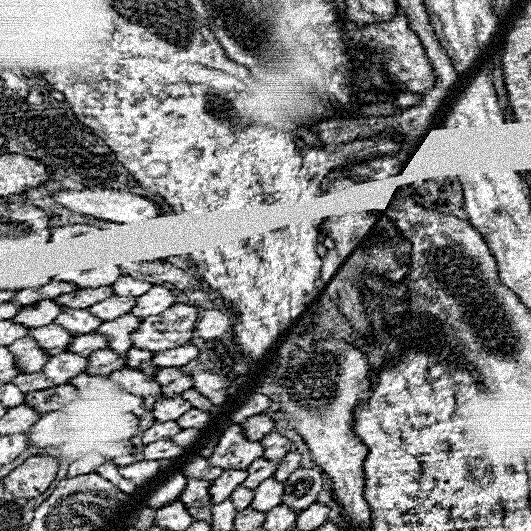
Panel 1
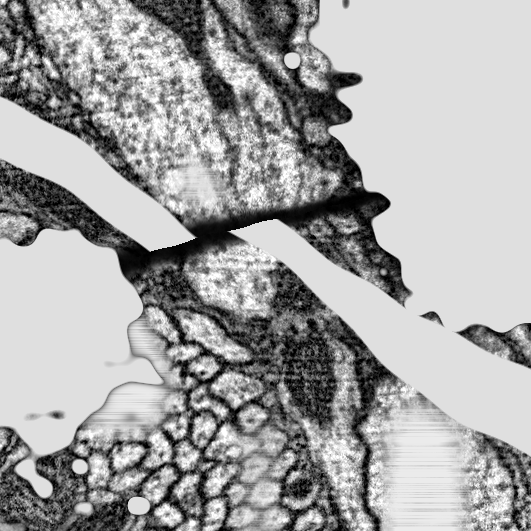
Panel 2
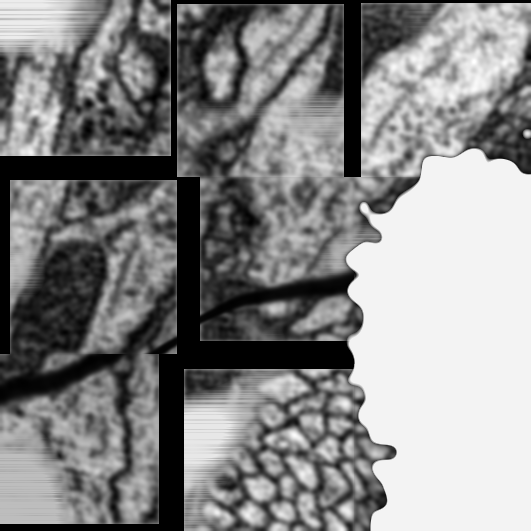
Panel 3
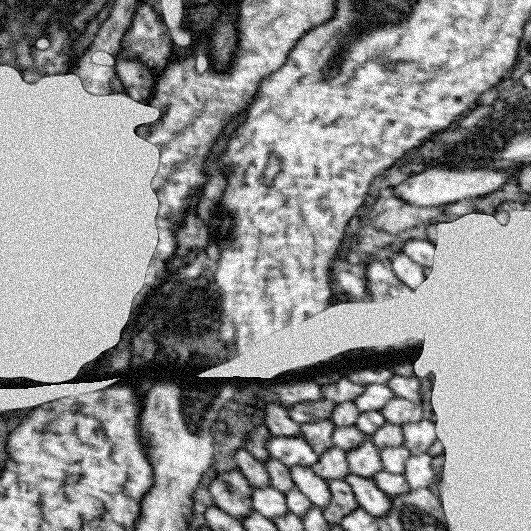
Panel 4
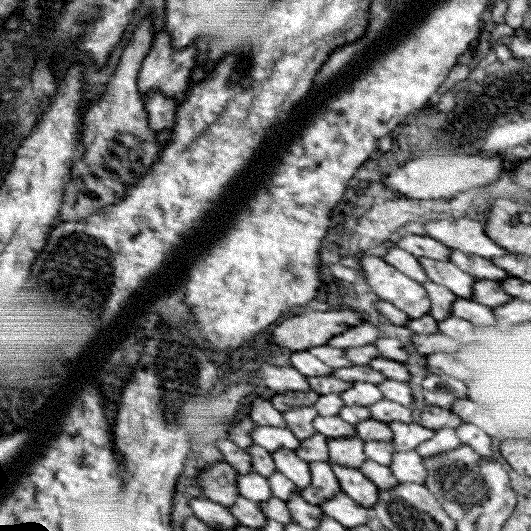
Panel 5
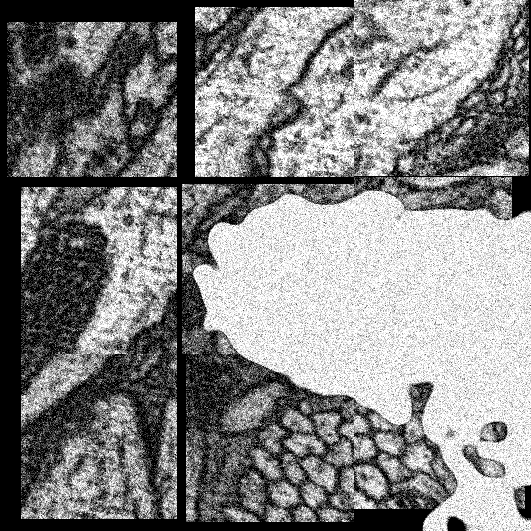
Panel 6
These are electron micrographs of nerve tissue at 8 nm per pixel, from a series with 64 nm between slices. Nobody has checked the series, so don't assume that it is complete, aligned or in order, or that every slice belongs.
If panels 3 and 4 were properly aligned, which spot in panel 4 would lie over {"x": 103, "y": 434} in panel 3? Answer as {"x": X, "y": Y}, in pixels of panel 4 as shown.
{"x": 128, "y": 452}

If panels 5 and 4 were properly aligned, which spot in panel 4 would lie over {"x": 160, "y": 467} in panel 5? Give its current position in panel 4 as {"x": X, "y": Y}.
{"x": 180, "y": 475}

